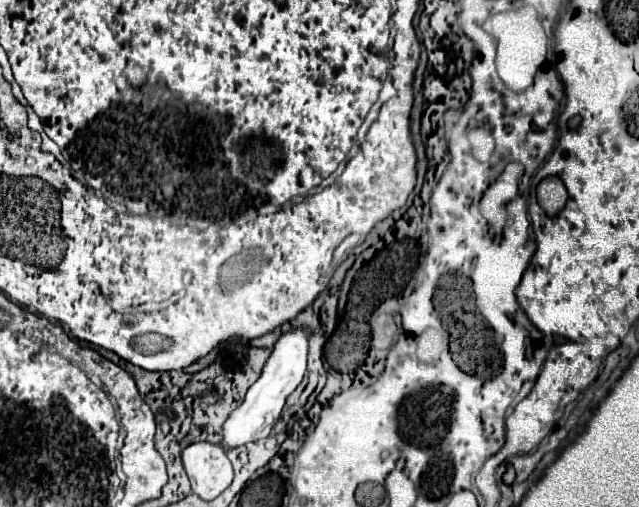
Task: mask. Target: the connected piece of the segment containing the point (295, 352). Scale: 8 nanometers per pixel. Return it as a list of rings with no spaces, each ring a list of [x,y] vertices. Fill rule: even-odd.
[[[293,328],[293,330],[279,336],[269,360],[263,366],[263,372],[261,372],[259,380],[249,386],[243,404],[237,406],[227,416],[227,420],[223,424],[223,438],[221,438],[219,446],[225,452],[229,452],[233,448],[239,448],[247,442],[255,442],[255,440],[261,440],[261,438],[269,436],[271,428],[275,426],[275,422],[281,416],[281,410],[285,406],[287,396],[303,380],[305,366],[307,366],[307,338],[309,338],[309,332],[305,328]]]

